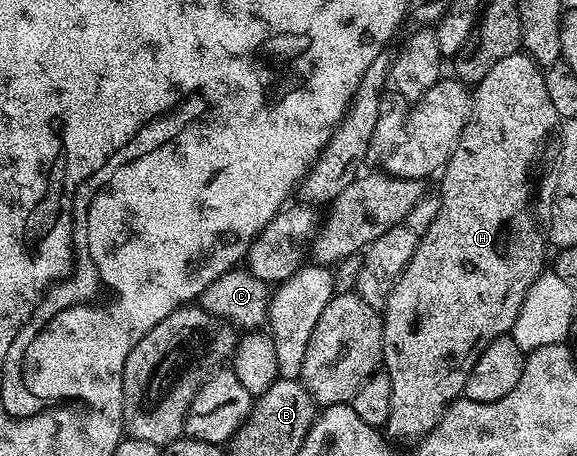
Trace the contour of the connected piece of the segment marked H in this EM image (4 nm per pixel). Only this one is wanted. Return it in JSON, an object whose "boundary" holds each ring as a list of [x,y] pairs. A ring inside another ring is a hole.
{"boundary":[[[522,50],[509,54],[509,58],[501,58],[501,62],[497,62],[497,66],[493,66],[493,70],[489,70],[489,74],[485,74],[485,78],[481,78],[479,83],[474,85],[471,98],[471,116],[463,128],[463,133],[459,136],[453,154],[447,159],[447,165],[441,170],[443,181],[437,188],[437,194],[441,198],[441,211],[437,214],[437,222],[433,222],[433,226],[429,226],[429,230],[425,230],[425,234],[419,238],[419,245],[413,258],[397,278],[397,282],[389,294],[389,302],[383,307],[381,313],[383,318],[383,359],[381,364],[389,374],[389,382],[391,383],[391,405],[385,426],[393,426],[393,430],[397,428],[395,430],[397,434],[403,434],[409,428],[415,428],[415,424],[411,424],[411,422],[407,424],[407,422],[403,422],[403,416],[399,416],[399,414],[403,414],[403,406],[413,408],[413,410],[405,410],[407,414],[411,414],[411,412],[415,414],[415,408],[421,414],[429,414],[427,424],[425,424],[425,416],[421,416],[423,418],[421,428],[437,427],[448,408],[463,396],[463,387],[477,362],[477,358],[498,336],[508,335],[512,331],[514,323],[517,322],[520,314],[517,311],[517,306],[523,306],[521,294],[527,294],[523,274],[527,272],[527,268],[531,268],[529,262],[533,258],[533,254],[529,256],[527,242],[531,240],[529,236],[533,236],[533,230],[536,228],[533,216],[525,216],[525,202],[533,202],[533,186],[531,190],[529,174],[531,167],[535,164],[535,159],[539,156],[539,151],[543,148],[543,143],[547,140],[547,135],[554,130],[555,123],[559,121],[560,116],[557,114],[557,110],[553,110],[549,90],[545,90],[543,68],[532,56],[528,56]]]}

